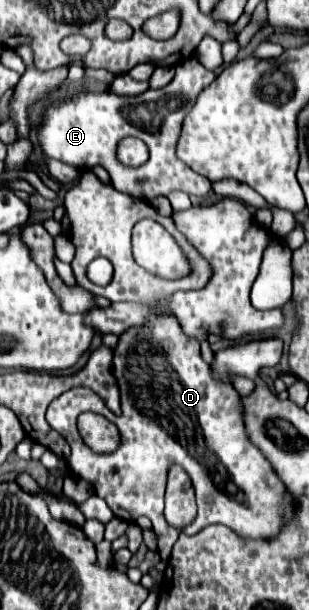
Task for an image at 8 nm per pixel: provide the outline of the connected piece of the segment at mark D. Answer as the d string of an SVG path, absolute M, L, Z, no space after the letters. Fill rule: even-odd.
M152 314L142 328L130 328L126 334L118 336L118 344L114 346L112 358L112 374L120 388L120 404L122 416L112 414L102 398L94 394L94 390L78 386L70 388L68 392L60 394L52 400L46 412L46 420L72 448L72 456L68 460L68 468L88 480L94 486L94 492L108 502L114 516L126 522L134 522L140 516L148 516L152 520L152 528L158 532L158 552L166 562L170 558L170 550L180 536L180 530L172 528L164 518L164 486L170 464L178 464L188 472L196 490L198 502L198 516L196 522L184 532L188 536L200 532L210 524L226 524L236 530L244 538L274 538L280 528L284 526L286 518L292 514L288 508L286 486L274 474L270 462L260 454L258 448L250 442L244 432L242 424L242 406L238 402L238 392L230 384L214 382L210 376L210 366L202 360L200 342L182 334L182 326L172 314ZM80 412L96 412L106 416L110 422L118 426L120 432L120 446L112 454L96 454L90 450L77 429L77 420Z

